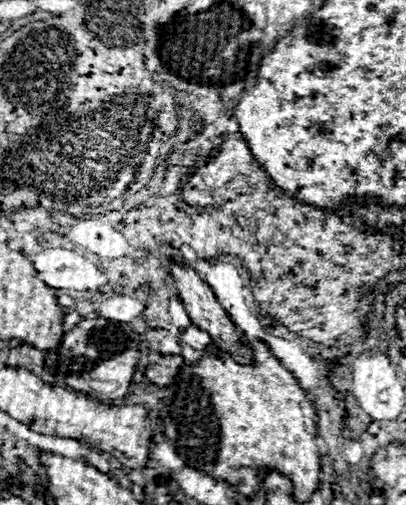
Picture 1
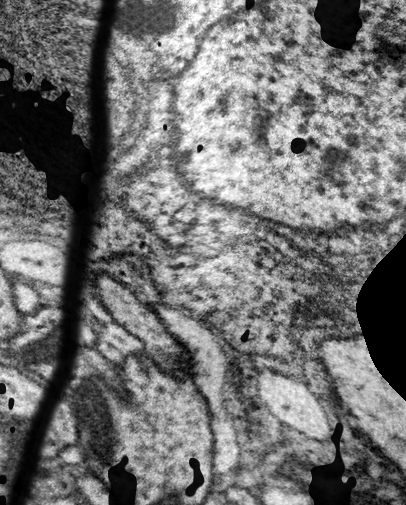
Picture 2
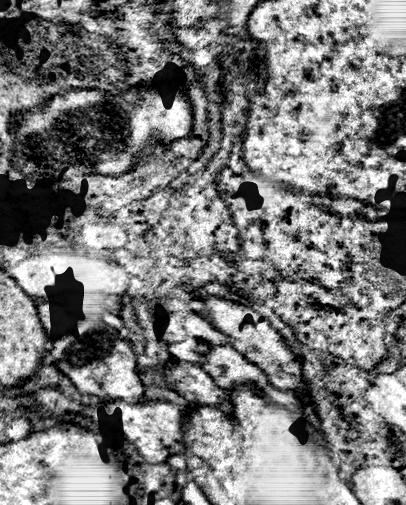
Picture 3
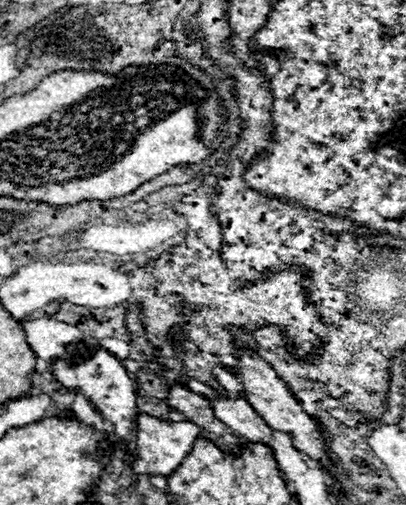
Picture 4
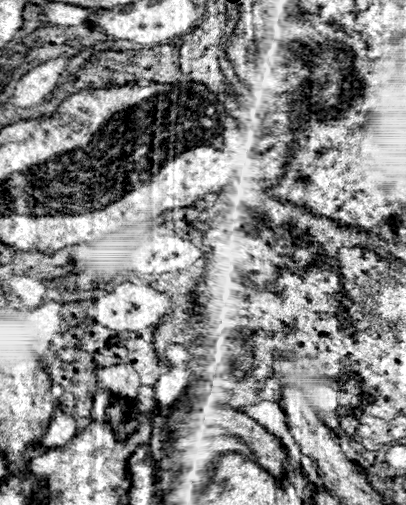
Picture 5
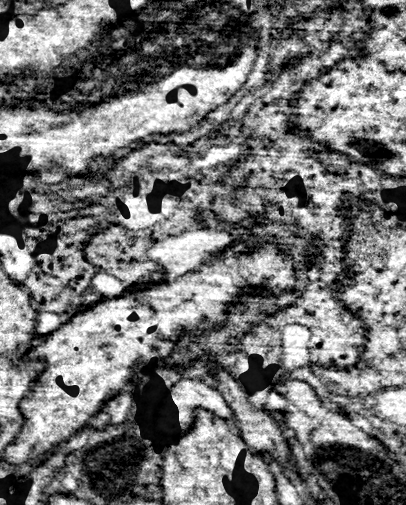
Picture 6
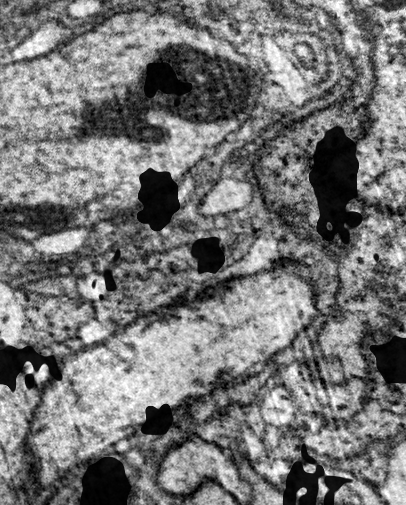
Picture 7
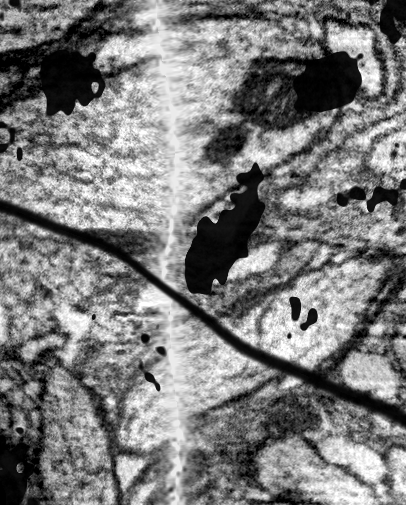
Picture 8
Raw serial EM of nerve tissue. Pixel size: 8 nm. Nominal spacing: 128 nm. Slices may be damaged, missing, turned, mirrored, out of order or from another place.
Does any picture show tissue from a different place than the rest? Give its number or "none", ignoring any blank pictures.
none

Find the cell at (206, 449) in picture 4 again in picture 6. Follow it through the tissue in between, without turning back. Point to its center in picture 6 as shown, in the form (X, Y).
(209, 476)

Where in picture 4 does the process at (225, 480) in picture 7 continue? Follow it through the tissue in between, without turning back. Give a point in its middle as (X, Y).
(161, 445)

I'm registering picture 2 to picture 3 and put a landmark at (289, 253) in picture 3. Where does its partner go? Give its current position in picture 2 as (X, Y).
(226, 262)

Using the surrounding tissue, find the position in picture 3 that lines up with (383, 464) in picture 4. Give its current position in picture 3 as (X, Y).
(400, 437)

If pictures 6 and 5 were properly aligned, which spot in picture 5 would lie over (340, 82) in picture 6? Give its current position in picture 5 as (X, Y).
(350, 146)

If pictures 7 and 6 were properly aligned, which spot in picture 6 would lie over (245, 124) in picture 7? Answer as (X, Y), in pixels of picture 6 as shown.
(261, 76)

